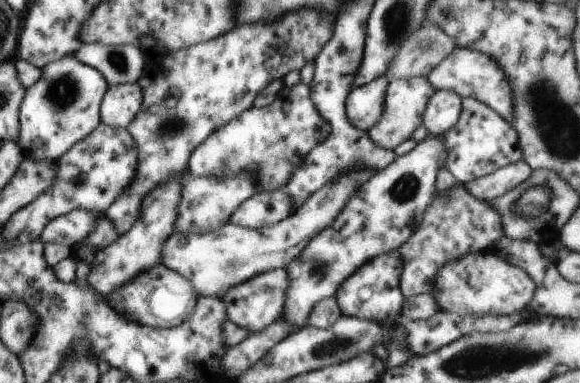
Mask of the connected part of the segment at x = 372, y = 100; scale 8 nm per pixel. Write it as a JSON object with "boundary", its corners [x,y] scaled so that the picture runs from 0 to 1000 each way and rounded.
{"boundary":[[[660,196],[624,227],[609,230],[602,243],[597,261],[597,300],[614,337],[633,347],[638,334],[643,334],[645,324],[650,324],[650,316],[659,305],[662,292],[664,248],[671,217],[671,204]]]}

